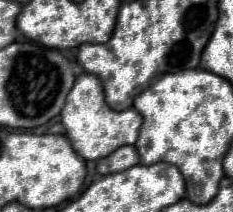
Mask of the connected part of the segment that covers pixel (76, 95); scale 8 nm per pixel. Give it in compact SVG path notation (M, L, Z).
M82 74L76 78L74 88L68 92L66 106L62 110L62 124L66 128L66 136L70 138L74 150L84 160L100 160L112 154L116 148L134 144L138 138L138 130L142 126L142 116L134 110L112 110L104 100L102 82L96 74Z

